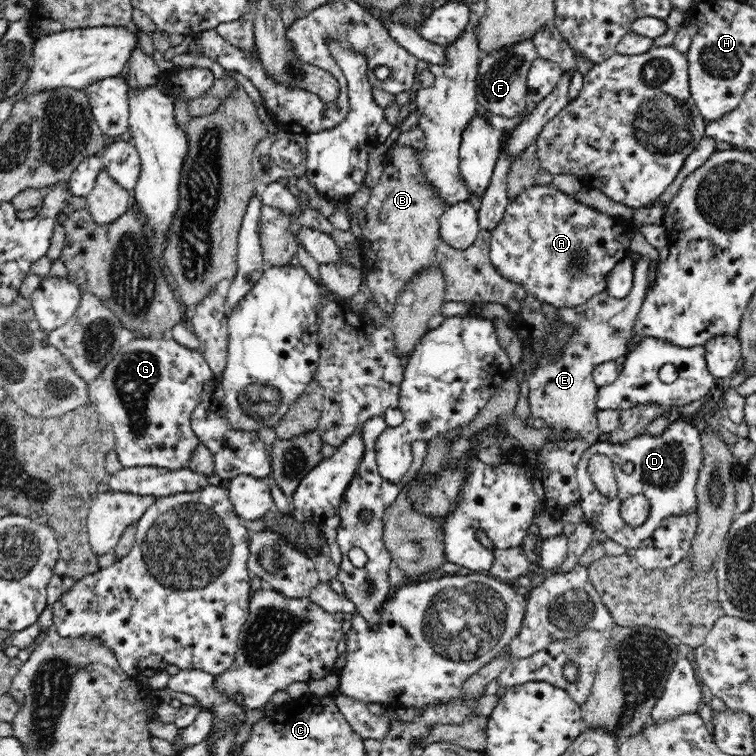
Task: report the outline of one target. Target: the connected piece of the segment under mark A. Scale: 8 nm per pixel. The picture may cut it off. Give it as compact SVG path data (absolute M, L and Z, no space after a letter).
M536 184L506 205L500 222L491 230L489 255L496 272L508 281L522 283L540 302L548 302L554 308L572 308L584 304L594 294L604 292L608 273L628 256L626 235L630 232L631 227L622 217L606 216L588 208L551 184Z

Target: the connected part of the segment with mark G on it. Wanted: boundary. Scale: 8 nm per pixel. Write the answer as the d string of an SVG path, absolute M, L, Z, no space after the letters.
M134 338L120 347L118 354L106 365L106 368L88 382L88 395L97 411L113 428L115 434L115 453L123 468L164 467L168 470L180 470L186 467L199 438L191 427L191 416L201 403L198 396L207 390L207 384L217 376L199 351L192 351L176 343L174 339Z

